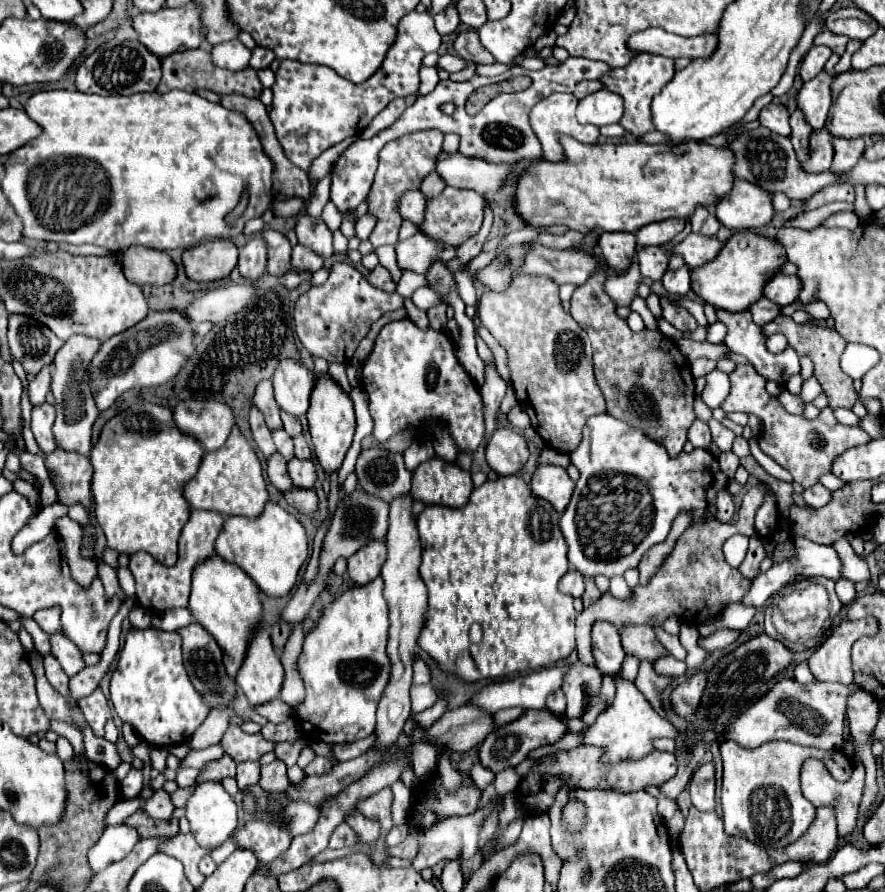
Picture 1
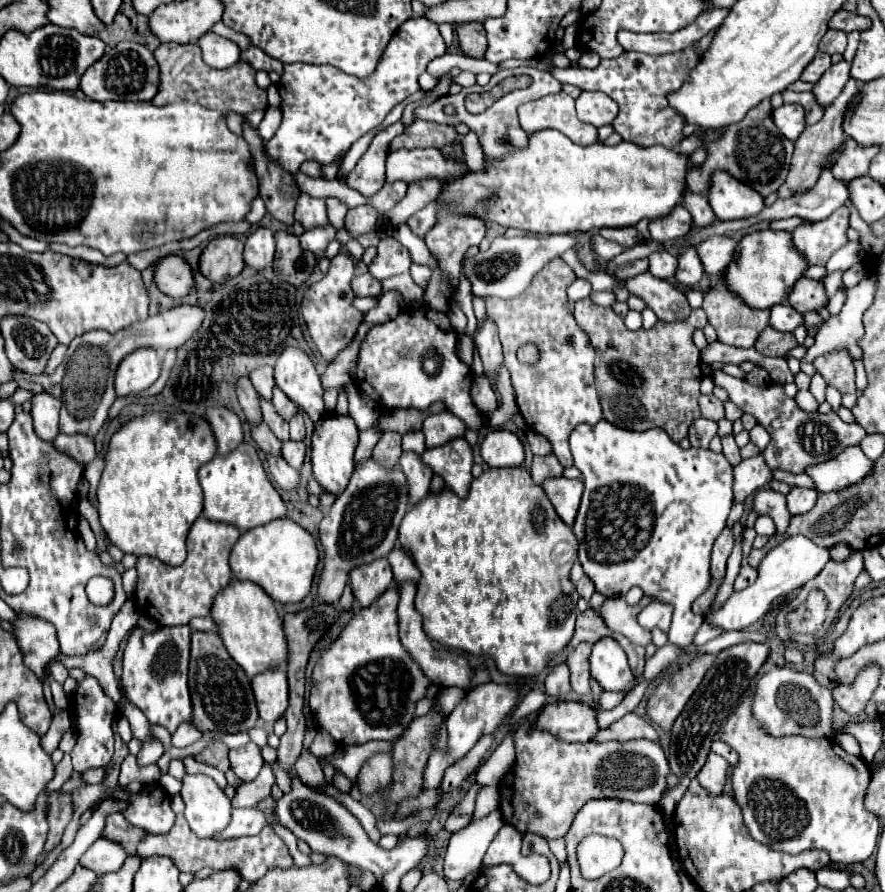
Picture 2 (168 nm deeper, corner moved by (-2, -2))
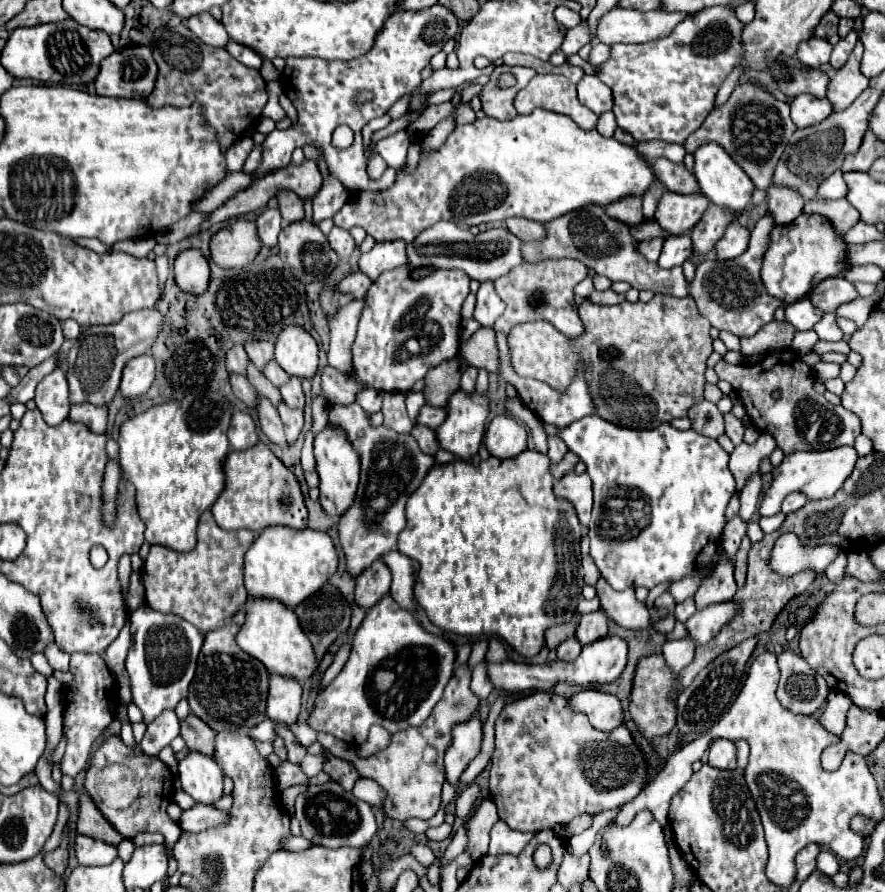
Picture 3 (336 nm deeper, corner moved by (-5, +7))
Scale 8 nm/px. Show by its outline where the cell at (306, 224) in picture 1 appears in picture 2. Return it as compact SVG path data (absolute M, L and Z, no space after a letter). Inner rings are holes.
M301 193L295 207L295 219L305 229L313 229L313 225L325 225L327 221L325 199L315 199L315 197L309 197L307 193Z

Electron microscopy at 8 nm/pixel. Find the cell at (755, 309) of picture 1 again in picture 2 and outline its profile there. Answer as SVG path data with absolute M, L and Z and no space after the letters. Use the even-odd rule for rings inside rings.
M781 303L781 305L775 305L771 309L769 327L777 329L777 331L789 331L789 333L793 333L799 325L803 325L803 315L797 313L789 303Z

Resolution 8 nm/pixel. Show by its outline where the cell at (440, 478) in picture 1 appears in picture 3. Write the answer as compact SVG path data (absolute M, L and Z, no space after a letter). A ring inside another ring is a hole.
M458 390L448 402L448 416L436 430L440 448L452 452L456 458L470 462L478 454L484 434L484 420L488 416L488 398L464 394Z

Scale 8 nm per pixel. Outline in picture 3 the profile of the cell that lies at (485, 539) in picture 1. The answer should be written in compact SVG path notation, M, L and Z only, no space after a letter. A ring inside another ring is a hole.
M524 450L516 458L500 460L500 458L488 458L480 462L480 466L472 466L462 460L454 460L444 466L436 466L428 472L428 476L422 480L420 488L408 498L406 504L406 528L398 536L398 550L406 554L408 558L414 558L420 562L420 572L414 586L414 596L418 604L426 610L432 624L438 628L458 634L458 636L498 636L506 640L516 652L520 652L526 658L536 656L544 648L544 632L554 624L570 622L576 614L576 606L582 598L582 564L580 564L580 538L582 538L582 526L576 518L574 508L568 502L556 500L552 494L554 478L548 472L550 460L546 454L540 454L536 450Z

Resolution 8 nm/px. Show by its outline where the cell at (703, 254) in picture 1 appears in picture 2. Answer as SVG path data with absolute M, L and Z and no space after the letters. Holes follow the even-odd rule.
M713 235L707 241L703 241L697 247L697 251L699 251L701 263L705 267L705 273L709 273L711 277L715 277L715 275L719 277L727 269L727 265L733 261L735 249L737 249L737 241L731 237Z

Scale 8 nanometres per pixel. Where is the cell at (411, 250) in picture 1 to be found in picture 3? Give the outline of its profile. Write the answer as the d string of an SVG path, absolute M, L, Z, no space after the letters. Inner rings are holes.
M404 240L376 242L376 246L368 254L360 256L360 270L372 280L376 280L386 270L408 266L408 256L404 248L406 248Z

